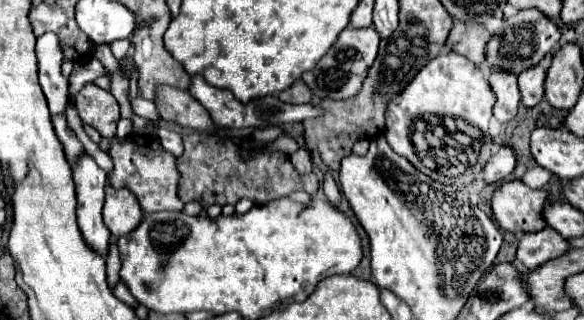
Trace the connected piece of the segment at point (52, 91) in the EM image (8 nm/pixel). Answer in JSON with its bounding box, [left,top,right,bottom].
[36,33,68,113]

